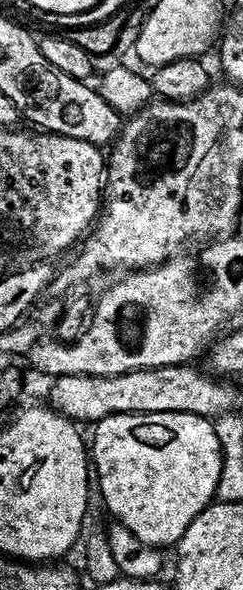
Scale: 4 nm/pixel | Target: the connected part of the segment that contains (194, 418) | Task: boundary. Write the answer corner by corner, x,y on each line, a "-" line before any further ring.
129,412
128,414
106,416
103,420
97,421
93,428
92,472
96,477
97,491
98,488
102,491
102,500
106,503
107,510
114,515
113,519
117,523
123,524
128,530
132,530
132,534
136,534
136,538
140,538
140,542
150,544
153,548
162,550
165,549
165,544
177,545
184,530
188,530
192,518
196,518
196,514
200,514
212,503
218,491
220,470
222,469
222,447
220,446
220,438
216,438
213,419
187,412

